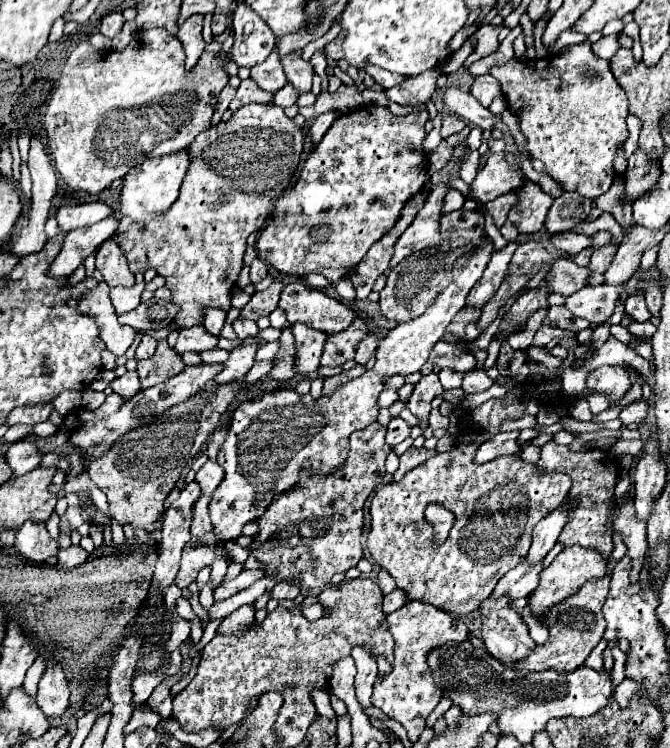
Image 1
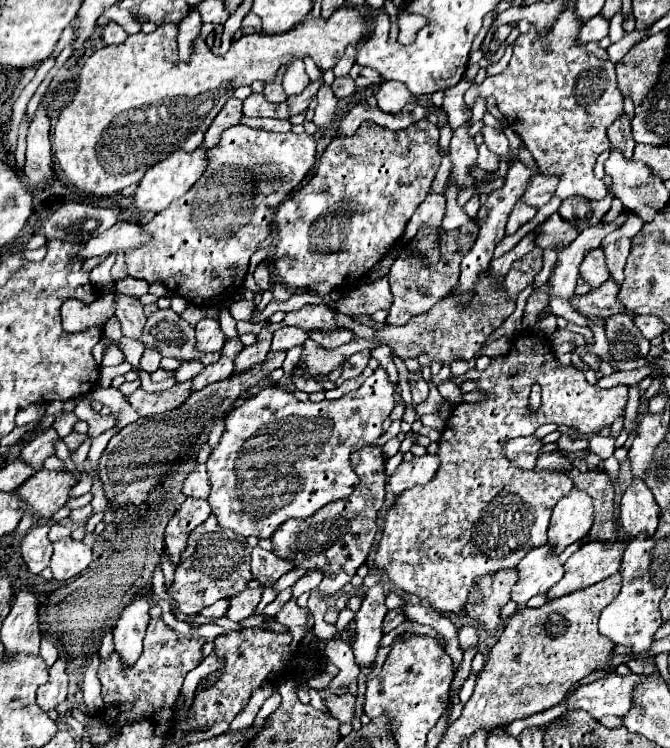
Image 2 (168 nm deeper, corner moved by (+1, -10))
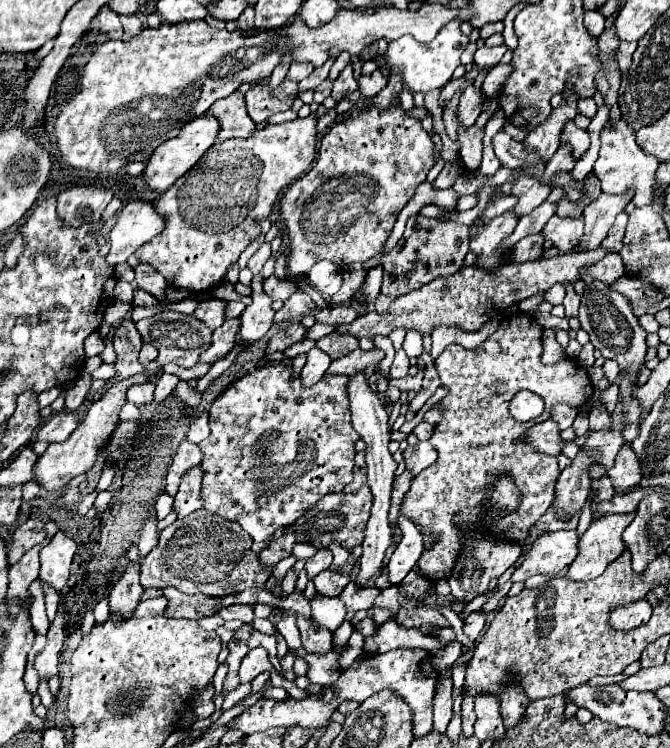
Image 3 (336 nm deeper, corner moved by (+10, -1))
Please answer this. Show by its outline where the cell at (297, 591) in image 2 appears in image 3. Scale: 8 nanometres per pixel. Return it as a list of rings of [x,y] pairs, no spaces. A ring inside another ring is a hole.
[[[326,549],[326,551],[318,551],[314,557],[306,559],[306,573],[308,573],[308,579],[314,579],[318,573],[330,569],[332,565],[332,553]]]

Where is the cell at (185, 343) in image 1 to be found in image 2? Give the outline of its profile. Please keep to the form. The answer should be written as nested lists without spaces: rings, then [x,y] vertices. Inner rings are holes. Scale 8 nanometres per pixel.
[[[203,318],[197,326],[197,348],[201,352],[219,352],[225,344],[225,336],[215,318]]]

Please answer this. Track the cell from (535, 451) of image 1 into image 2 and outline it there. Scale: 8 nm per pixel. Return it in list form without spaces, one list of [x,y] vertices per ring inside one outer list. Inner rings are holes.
[[[553,452],[539,456],[534,470],[567,470],[567,468],[573,468],[573,464],[565,456]]]

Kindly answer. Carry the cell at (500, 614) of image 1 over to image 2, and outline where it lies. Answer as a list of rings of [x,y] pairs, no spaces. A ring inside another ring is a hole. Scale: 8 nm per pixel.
[[[515,568],[507,572],[495,572],[495,576],[481,576],[475,580],[475,588],[465,604],[465,610],[471,618],[485,622],[489,632],[495,632],[501,626],[499,610],[511,600],[511,588],[517,582]]]

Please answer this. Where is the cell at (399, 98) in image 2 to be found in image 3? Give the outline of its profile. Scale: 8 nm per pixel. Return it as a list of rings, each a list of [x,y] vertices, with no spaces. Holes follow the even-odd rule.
[[[376,69],[372,75],[362,77],[362,79],[358,81],[358,87],[360,87],[360,91],[362,91],[364,97],[372,99],[376,93],[380,93],[380,91],[386,87],[386,77]]]

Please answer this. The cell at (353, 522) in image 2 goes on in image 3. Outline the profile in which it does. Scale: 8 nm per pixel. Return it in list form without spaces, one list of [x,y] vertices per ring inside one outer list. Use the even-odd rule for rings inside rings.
[[[364,451],[356,453],[354,457],[354,479],[340,491],[338,495],[324,495],[310,511],[306,511],[300,519],[294,521],[292,529],[296,535],[296,541],[310,543],[316,549],[328,547],[330,543],[338,543],[344,549],[352,549],[356,545],[362,545],[364,539],[364,529],[370,519],[370,507],[372,507],[372,493],[366,483],[366,461],[364,461]]]

